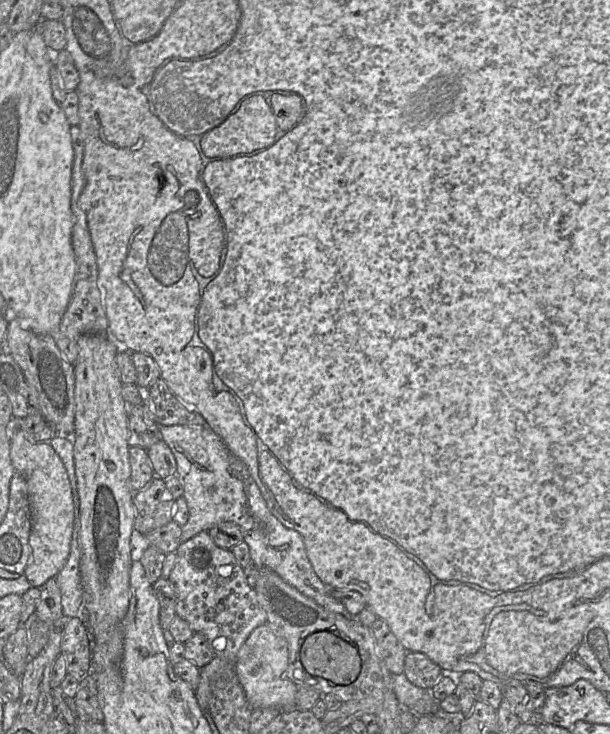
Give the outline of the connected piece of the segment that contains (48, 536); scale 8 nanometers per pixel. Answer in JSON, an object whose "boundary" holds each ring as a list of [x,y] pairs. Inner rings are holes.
{"boundary":[[[13,420],[10,428],[10,458],[14,469],[21,473],[27,484],[31,506],[32,527],[29,536],[30,558],[24,575],[32,587],[41,588],[50,578],[56,577],[65,565],[70,552],[74,522],[74,501],[65,466],[49,442],[35,441]]]}

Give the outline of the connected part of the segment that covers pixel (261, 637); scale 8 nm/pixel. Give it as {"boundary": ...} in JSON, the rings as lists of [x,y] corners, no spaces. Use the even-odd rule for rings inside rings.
{"boundary":[[[268,623],[256,627],[241,646],[234,661],[234,669],[252,709],[275,708],[286,711],[295,708],[299,688],[291,681],[288,672],[288,643]]]}

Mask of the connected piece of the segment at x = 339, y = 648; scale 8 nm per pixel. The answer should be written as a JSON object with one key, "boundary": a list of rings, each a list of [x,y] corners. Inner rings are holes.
{"boundary":[[[316,632],[305,639],[301,662],[310,675],[338,685],[351,684],[360,672],[357,650],[330,632]]]}

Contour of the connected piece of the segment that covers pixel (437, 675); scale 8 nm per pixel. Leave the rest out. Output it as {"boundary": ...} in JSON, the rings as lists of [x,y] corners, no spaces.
{"boundary":[[[407,652],[404,674],[417,687],[431,690],[443,675],[441,667],[421,652]]]}

